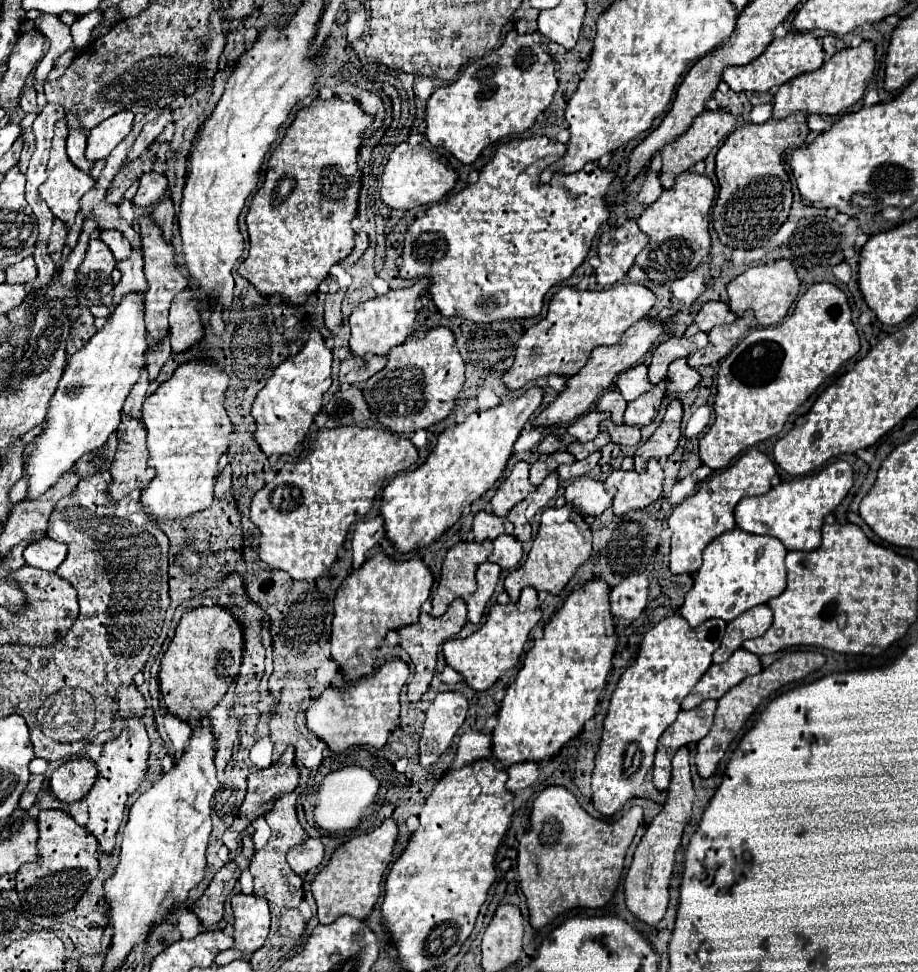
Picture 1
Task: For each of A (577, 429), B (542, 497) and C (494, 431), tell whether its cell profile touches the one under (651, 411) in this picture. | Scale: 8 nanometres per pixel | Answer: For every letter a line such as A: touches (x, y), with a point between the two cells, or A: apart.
A: apart
B: apart
C: apart

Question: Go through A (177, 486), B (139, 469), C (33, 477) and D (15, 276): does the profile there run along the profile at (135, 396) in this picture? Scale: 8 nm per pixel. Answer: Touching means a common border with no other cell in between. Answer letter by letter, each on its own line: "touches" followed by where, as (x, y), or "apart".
A: touches (141, 408)
B: touches (131, 416)
C: touches (131, 388)
D: apart

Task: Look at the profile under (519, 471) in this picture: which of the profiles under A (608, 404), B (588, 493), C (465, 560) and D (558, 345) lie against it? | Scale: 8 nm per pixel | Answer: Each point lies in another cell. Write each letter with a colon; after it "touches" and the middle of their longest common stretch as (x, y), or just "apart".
A: apart
B: apart
C: apart
D: apart

